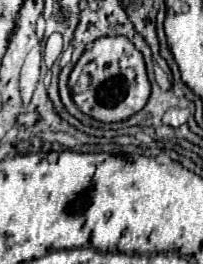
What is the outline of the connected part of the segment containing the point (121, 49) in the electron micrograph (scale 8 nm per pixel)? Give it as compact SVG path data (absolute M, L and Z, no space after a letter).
M102 37L92 49L84 51L70 73L70 89L74 103L84 115L98 121L124 121L138 113L150 97L150 81L142 53L126 37Z

